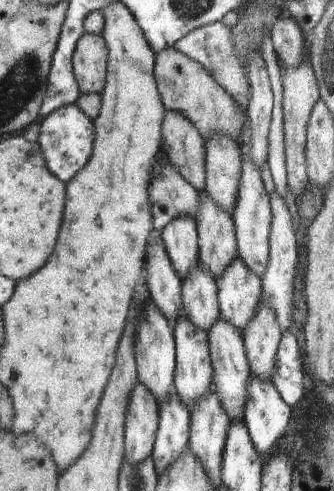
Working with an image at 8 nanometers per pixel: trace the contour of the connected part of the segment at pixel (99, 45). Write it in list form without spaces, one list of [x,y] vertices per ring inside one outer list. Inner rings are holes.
[[[84,33],[76,47],[73,75],[82,95],[102,95],[110,53],[102,35]]]

